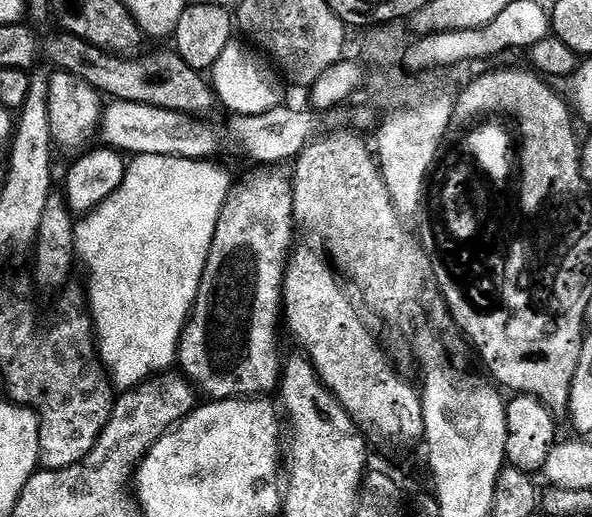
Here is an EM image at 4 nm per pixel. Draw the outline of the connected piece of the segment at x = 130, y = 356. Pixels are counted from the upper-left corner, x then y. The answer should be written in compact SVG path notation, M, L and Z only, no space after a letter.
M143 154L134 156L128 162L125 177L121 180L121 186L117 188L106 199L103 204L98 205L91 213L86 213L76 222L73 231L73 248L76 260L85 268L89 276L89 309L88 316L91 318L93 332L95 334L95 353L103 364L109 368L113 376L112 384L118 390L128 391L134 385L140 385L142 381L149 380L158 371L165 371L174 364L175 356L178 354L178 341L182 329L196 302L197 292L200 287L200 279L204 273L205 263L208 259L209 248L212 246L212 236L215 235L216 221L219 219L220 211L225 200L229 197L231 180L217 165L212 165L212 160L193 160L191 158L164 157L163 155Z

